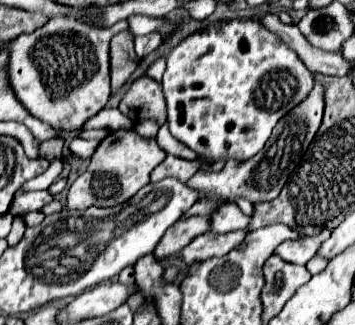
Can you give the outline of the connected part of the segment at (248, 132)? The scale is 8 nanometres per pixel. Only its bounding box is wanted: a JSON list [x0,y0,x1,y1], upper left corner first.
[163,17,313,161]

